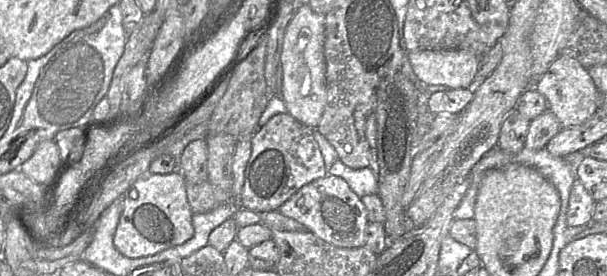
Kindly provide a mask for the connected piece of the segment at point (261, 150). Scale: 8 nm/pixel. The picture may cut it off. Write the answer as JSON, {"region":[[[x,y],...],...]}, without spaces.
{"region":[[[287,113],[274,115],[252,136],[252,152],[245,169],[241,208],[262,213],[276,211],[304,185],[327,174],[313,129]]]}

